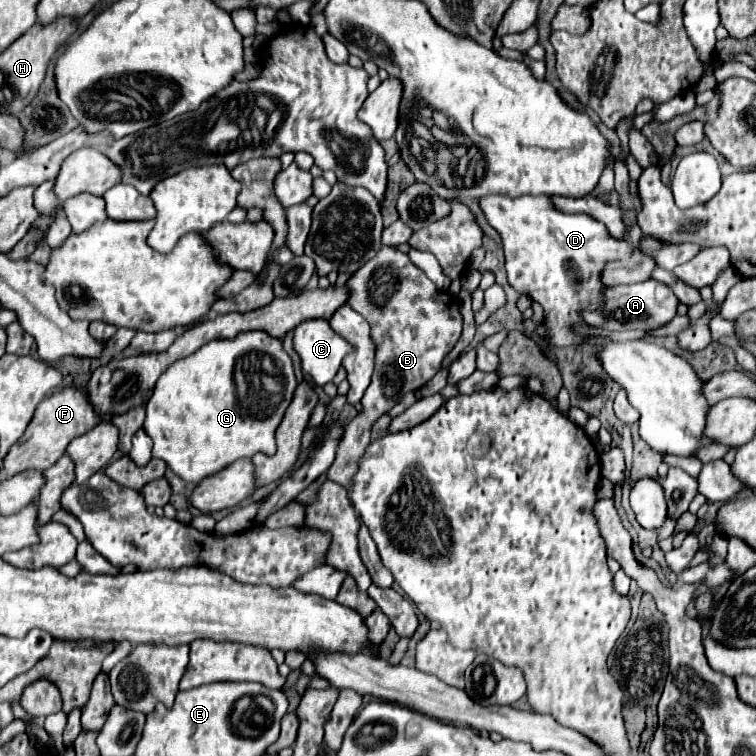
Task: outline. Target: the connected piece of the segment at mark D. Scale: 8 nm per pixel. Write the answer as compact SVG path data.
M487 195L479 199L481 211L487 223L501 235L505 247L505 267L509 275L509 285L519 291L527 293L533 301L537 301L545 311L545 327L551 333L551 343L561 347L575 347L581 343L581 337L575 335L569 327L573 323L583 323L579 317L581 309L599 309L601 307L601 269L609 261L625 259L631 255L631 245L625 239L613 239L607 233L607 227L585 213L569 215L555 209L549 197L503 197L503 195Z

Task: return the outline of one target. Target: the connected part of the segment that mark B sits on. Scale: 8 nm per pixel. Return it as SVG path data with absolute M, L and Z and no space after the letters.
M381 247L373 259L353 273L347 287L351 289L351 309L365 317L377 343L375 373L367 393L363 395L363 409L349 421L337 449L337 457L325 473L327 479L349 489L357 471L357 461L371 443L371 427L383 413L397 405L405 393L421 389L441 369L441 361L461 337L463 317L459 313L459 301L451 295L447 297L445 291L439 291L403 251L393 247Z

